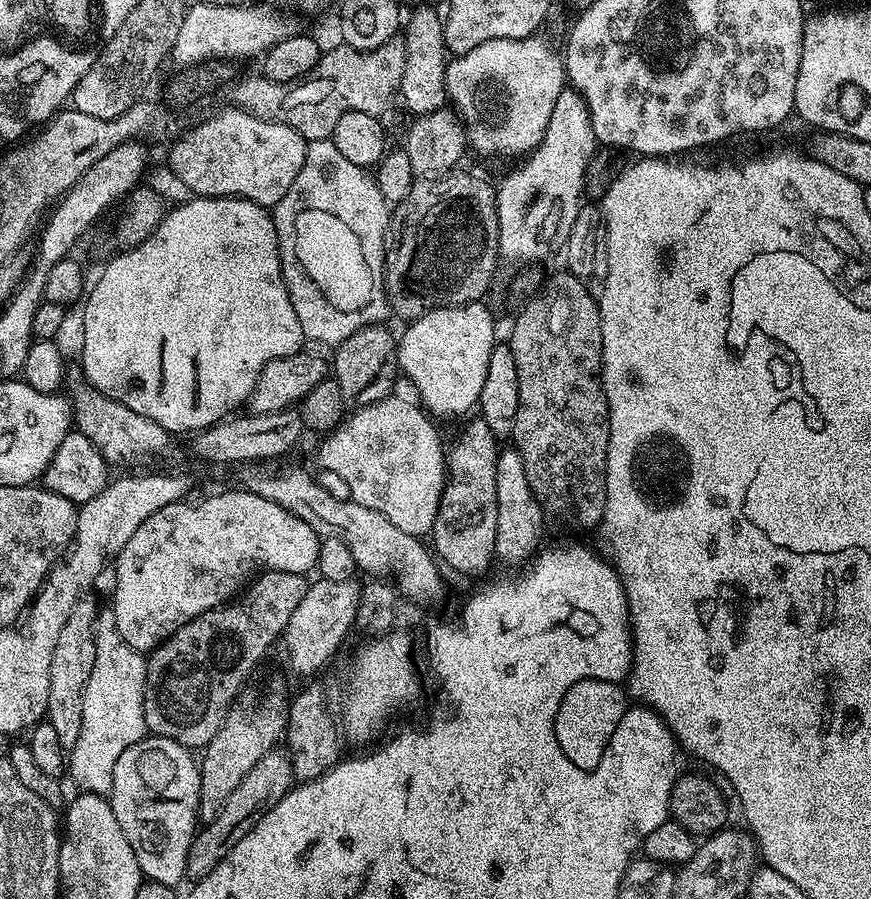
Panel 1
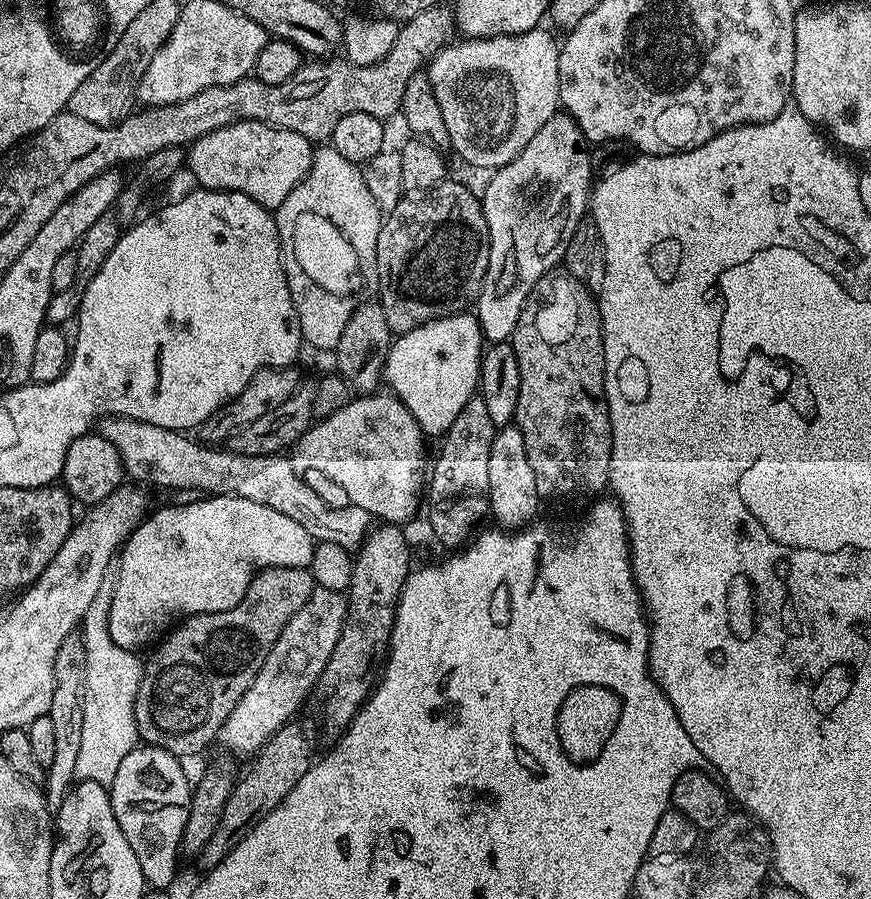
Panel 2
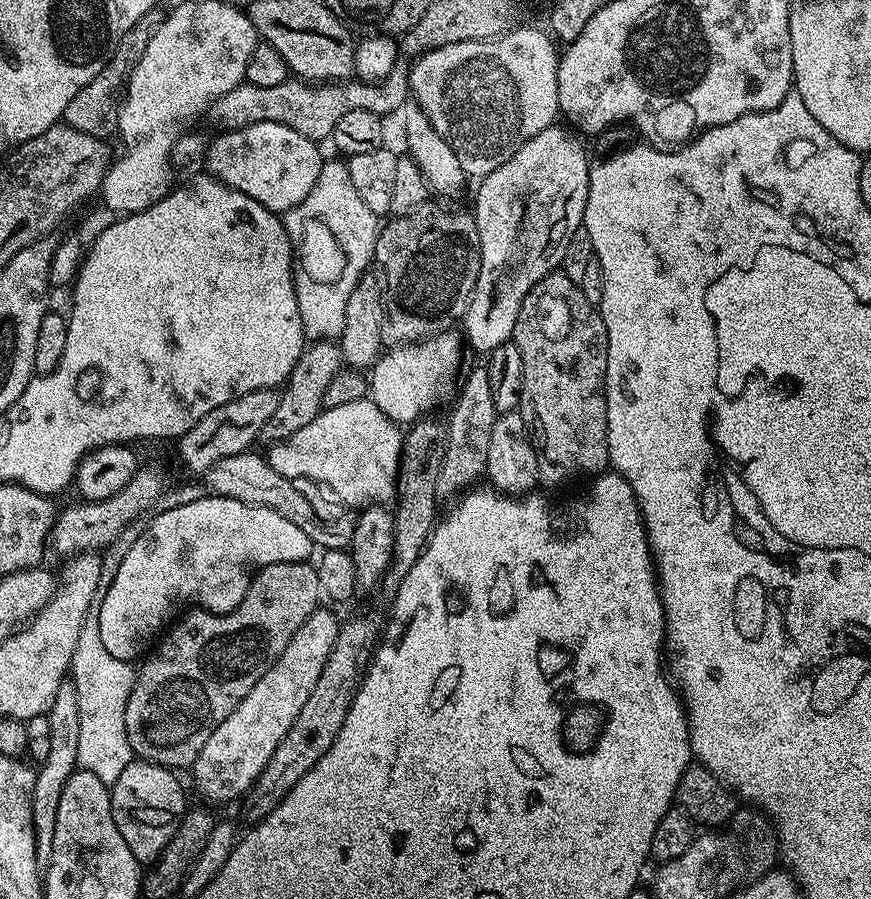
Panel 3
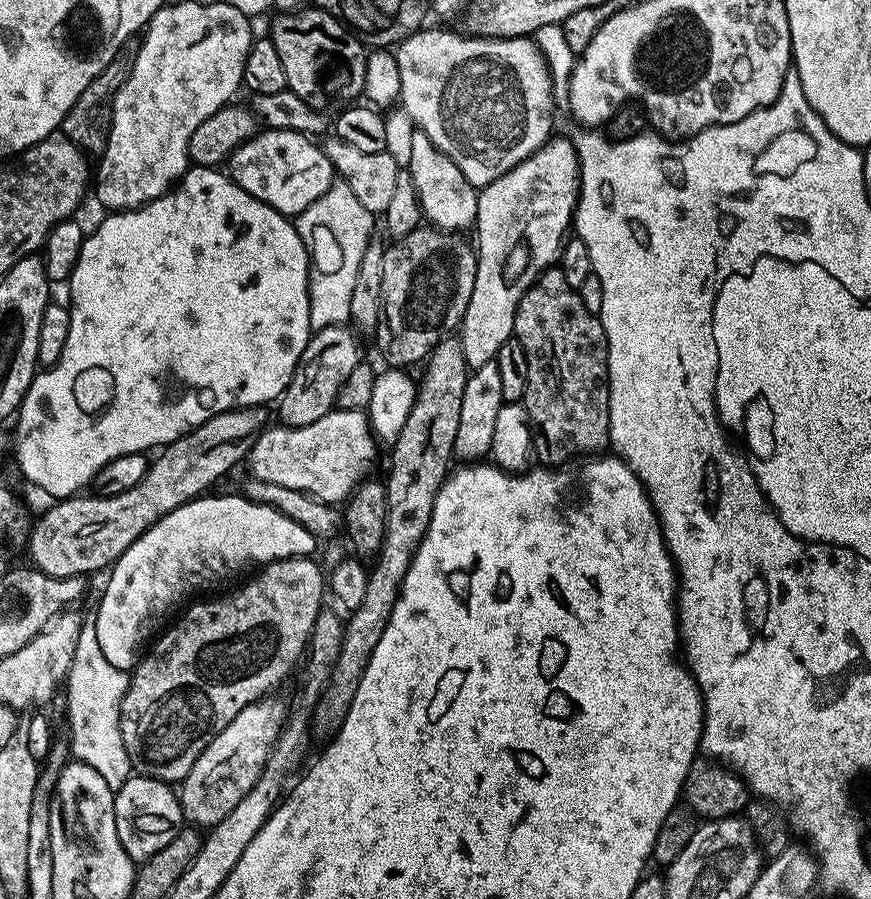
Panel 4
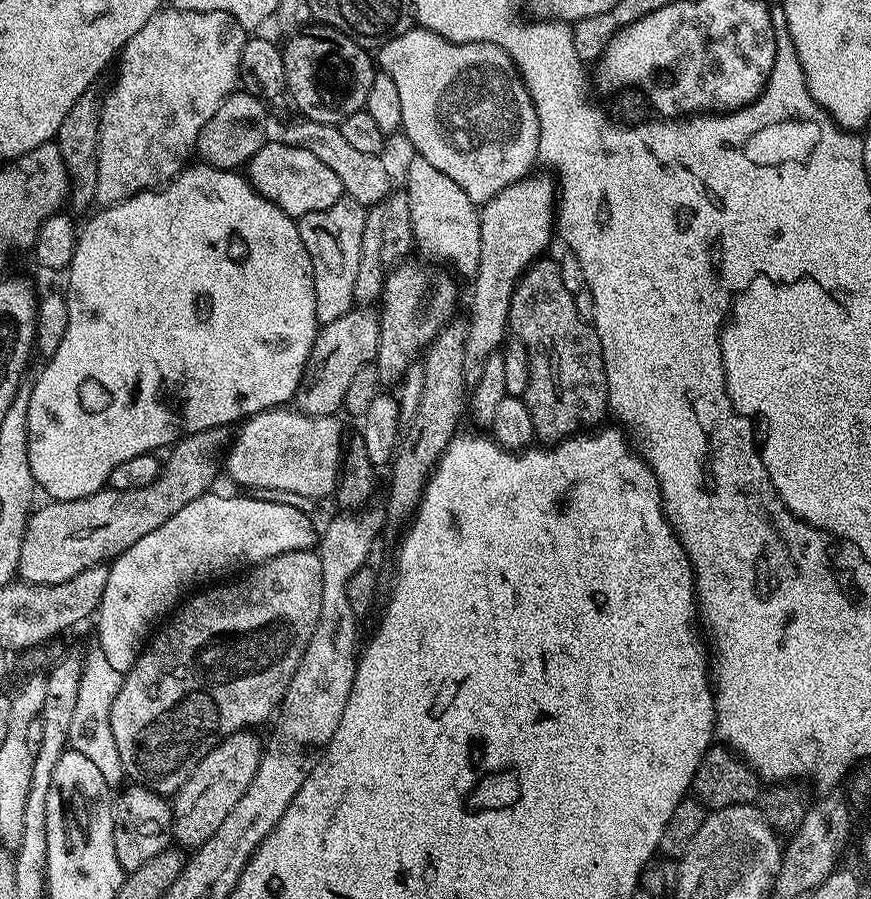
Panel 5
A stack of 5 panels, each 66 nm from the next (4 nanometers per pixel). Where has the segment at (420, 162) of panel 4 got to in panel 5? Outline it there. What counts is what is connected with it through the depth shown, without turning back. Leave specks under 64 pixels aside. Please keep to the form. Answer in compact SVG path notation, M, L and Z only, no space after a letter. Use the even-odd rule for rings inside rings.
M413 155L411 159L403 187L406 189L410 206L410 222L416 239L415 251L425 261L447 266L453 273L461 272L462 275L468 276L467 278L475 277L480 265L482 246L478 205L466 198L466 190L462 190L462 186L458 186L454 178L430 166L426 158Z

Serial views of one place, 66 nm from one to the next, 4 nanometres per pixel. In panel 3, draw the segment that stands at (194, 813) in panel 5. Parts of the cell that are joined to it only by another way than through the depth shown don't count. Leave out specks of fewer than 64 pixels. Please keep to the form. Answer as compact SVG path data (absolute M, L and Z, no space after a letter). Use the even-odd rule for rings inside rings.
M318 606L308 615L306 622L294 630L294 638L286 642L286 650L254 682L254 690L238 702L234 711L206 738L206 746L198 754L190 769L196 788L208 800L224 804L240 795L251 793L256 780L262 774L270 754L278 750L278 742L286 738L294 718L306 706L310 690L318 686L322 666L338 638L341 621L325 606Z

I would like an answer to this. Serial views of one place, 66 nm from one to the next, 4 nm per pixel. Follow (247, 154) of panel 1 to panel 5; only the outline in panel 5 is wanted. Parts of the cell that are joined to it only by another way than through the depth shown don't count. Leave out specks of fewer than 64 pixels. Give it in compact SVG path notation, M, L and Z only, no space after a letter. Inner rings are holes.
M272 138L264 143L258 152L250 157L246 170L246 178L252 183L252 189L262 194L262 198L277 204L287 216L293 218L340 204L344 196L344 187L338 174L334 174L334 170L330 170L326 162L314 158L310 150L290 146L280 138Z

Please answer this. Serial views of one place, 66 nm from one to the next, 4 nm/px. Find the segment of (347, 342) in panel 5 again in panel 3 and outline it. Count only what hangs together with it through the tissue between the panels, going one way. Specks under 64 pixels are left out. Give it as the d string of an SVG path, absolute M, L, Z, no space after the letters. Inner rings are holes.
M322 340L312 342L305 347L304 352L298 358L294 370L288 375L286 383L280 392L278 410L274 410L274 418L262 426L259 439L261 441L275 442L290 438L290 434L298 434L302 426L314 422L314 418L324 408L326 386L330 386L330 380L334 374L338 374L342 367L342 357L339 343Z

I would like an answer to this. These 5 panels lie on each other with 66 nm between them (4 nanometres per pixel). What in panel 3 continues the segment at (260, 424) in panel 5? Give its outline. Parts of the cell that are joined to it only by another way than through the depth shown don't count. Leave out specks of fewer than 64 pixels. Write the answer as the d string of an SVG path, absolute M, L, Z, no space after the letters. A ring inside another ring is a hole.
M370 398L359 400L358 402L349 402L347 406L334 406L333 408L324 408L314 418L314 422L309 422L307 426L302 426L302 430L298 430L298 434L290 434L290 438L285 440L275 441L271 445L272 448L266 452L266 459L268 464L274 469L278 470L278 474L282 474L287 480L293 482L304 482L300 480L313 480L316 484L325 484L334 495L340 499L341 505L347 506L349 509L356 510L361 506L368 506L371 504L383 504L385 506L391 505L396 498L396 473L400 471L400 451L404 449L404 438L402 435L401 425L394 423L393 420L388 420L382 414L382 410L378 410L378 406Z

